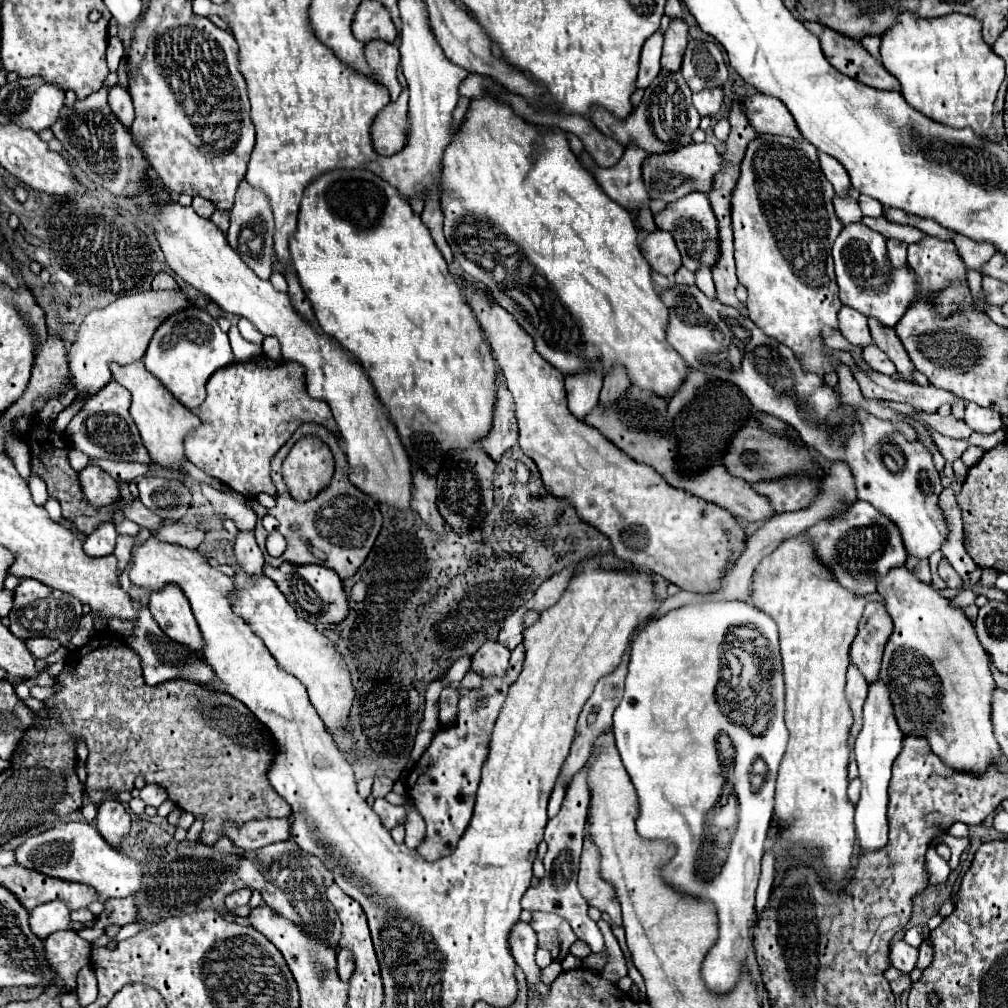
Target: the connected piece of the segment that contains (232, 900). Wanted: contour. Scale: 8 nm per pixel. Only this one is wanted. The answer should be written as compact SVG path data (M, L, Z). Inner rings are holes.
M241 888L241 890L237 890L237 892L233 892L233 894L229 894L225 898L225 906L227 906L227 910L235 910L235 908L239 908L243 904L249 904L249 898L251 898L251 890Z

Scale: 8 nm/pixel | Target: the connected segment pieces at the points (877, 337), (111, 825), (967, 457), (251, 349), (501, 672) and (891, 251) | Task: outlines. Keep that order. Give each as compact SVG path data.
M869 318L869 328L871 328L871 336L873 342L889 356L889 360L893 360L899 376L907 382L913 382L913 374L915 374L915 366L909 360L905 348L901 346L901 340L897 338L895 330L889 330L887 326L881 326L881 322Z
M105 792L105 800L99 804L95 826L111 846L121 846L121 838L129 832L131 818L125 812L123 804L117 800L117 794Z
M969 446L967 450L965 450L965 454L961 456L961 460L965 462L965 466L975 466L979 460L981 460L981 456L983 456L983 448L979 448L979 446Z
M231 326L227 334L229 334L229 340L231 340L231 348L233 348L237 364L245 364L245 362L249 362L249 360L253 360L255 356L261 354L261 346L243 340L237 326Z
M489 640L471 656L471 670L483 678L503 678L509 666L509 656L511 650L501 642Z
M887 240L887 254L895 268L907 266L907 244L901 240Z

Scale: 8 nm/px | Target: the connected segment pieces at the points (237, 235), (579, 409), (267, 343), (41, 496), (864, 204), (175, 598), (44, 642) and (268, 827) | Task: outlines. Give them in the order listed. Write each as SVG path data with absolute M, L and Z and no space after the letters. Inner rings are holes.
M245 180L241 182L235 206L231 208L231 226L227 230L227 242L233 250L239 252L241 260L263 280L269 280L273 272L273 214L269 210L269 200L259 190L253 190Z
M573 374L565 378L569 410L575 418L585 420L599 402L603 378L601 374Z
M267 336L263 340L263 354L269 356L273 362L281 362L281 354L279 354L279 342L271 336Z
M29 476L29 490L31 490L31 496L33 496L33 500L37 502L37 504L45 504L47 502L47 498L49 498L49 494L47 494L47 488L45 488L45 482L43 482L43 478L39 478L39 476Z
M861 194L858 203L863 214L869 217L878 218L883 215L882 204L867 195Z
M165 584L161 590L151 592L149 610L169 638L185 642L201 654L201 632L197 632L191 606L177 584Z
M29 638L29 642L25 644L29 646L31 654L35 654L35 658L47 658L61 646L57 640L51 640L51 638Z
M257 820L257 822L247 822L241 826L227 824L225 826L225 836L233 840L235 846L243 850L257 850L267 844L287 840L289 838L289 820Z

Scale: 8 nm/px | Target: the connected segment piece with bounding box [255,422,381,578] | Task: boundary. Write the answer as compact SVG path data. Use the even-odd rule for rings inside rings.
M313 422L301 424L293 432L293 436L279 448L279 452L271 458L271 480L273 480L277 492L279 492L279 496L275 498L275 502L277 502L275 508L263 508L261 504L255 506L255 512L259 516L257 526L255 526L255 536L257 536L259 548L263 550L265 562L273 564L273 566L279 566L281 560L299 562L299 564L305 564L305 562L319 564L319 562L323 562L323 566L335 570L339 574L339 578L351 578L357 572L357 568L365 562L367 554L373 548L373 542L375 542L375 538L379 534L379 528L381 528L381 512L379 512L379 506L377 506L377 502L373 498L369 498L367 494L363 494L359 488L355 488L349 482L349 478L347 478L347 462L345 462L345 454L341 450L341 446L339 446L339 438L335 438L333 432L329 432L321 424L313 424ZM305 434L317 434L317 436L321 436L331 446L333 456L335 456L335 476L333 476L333 482L325 490L321 490L321 494L317 498L313 498L309 502L291 502L289 492L285 492L285 482L281 478L277 478L277 472L279 472L279 466L281 466L285 454L291 450L293 442L297 438L305 436ZM265 514L271 514L271 516L275 516L279 520L277 530L287 540L287 548L285 548L285 552L281 556L270 556L267 550L265 550L265 540L269 536L269 532L261 526L261 518ZM293 524L297 524L297 530L293 530ZM305 542L311 542L327 558L319 560L317 556L313 556L307 550Z

